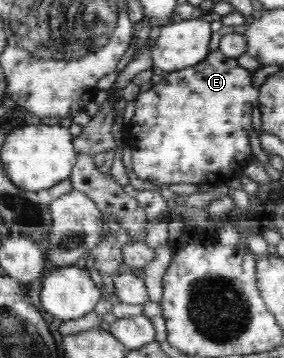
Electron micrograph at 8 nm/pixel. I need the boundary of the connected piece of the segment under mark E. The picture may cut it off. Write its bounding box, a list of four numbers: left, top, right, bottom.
[125,50,257,187]

